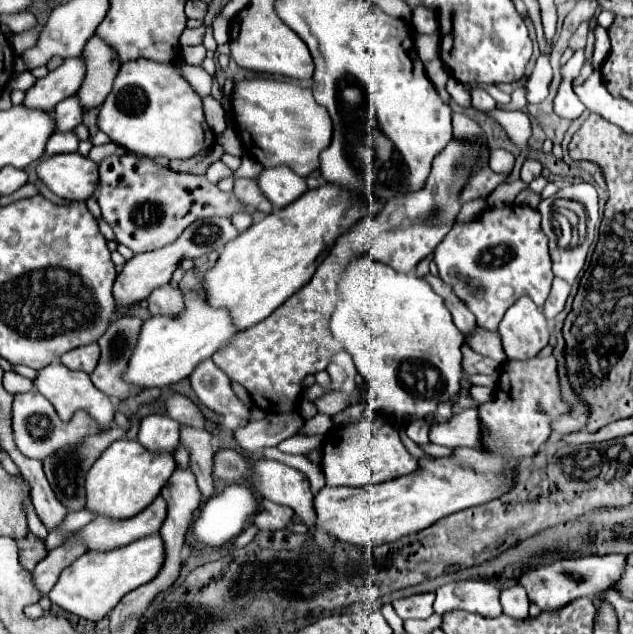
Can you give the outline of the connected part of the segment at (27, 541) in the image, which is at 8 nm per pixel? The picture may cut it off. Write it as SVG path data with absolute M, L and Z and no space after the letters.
M28 533L24 539L16 541L18 547L20 547L20 557L22 557L22 563L28 571L34 571L36 563L42 561L46 557L46 547L44 547L44 541L36 539L32 533Z

